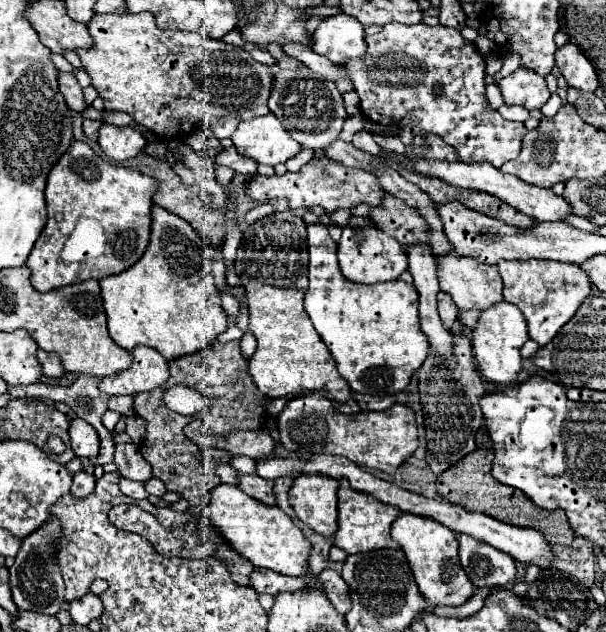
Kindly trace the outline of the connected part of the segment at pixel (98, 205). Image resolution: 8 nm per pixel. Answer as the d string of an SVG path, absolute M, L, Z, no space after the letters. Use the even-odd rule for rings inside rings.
M74 141L66 155L52 167L46 181L46 209L48 221L34 243L30 257L26 259L26 267L32 271L32 287L36 291L52 291L64 285L80 283L86 279L104 279L108 275L122 273L126 267L132 267L148 247L150 239L150 211L152 211L152 195L156 193L158 183L146 175L130 167L110 165L102 157L98 157L90 145L82 141ZM92 217L98 219L106 233L106 251L88 261L66 265L60 257L66 239L74 231L78 219Z

